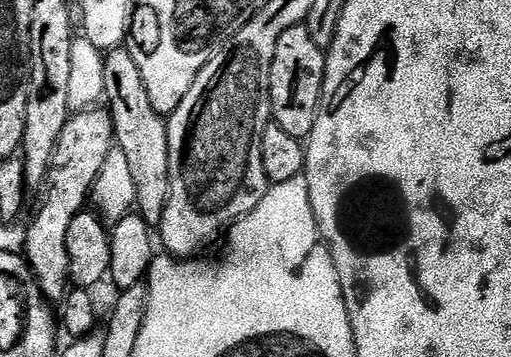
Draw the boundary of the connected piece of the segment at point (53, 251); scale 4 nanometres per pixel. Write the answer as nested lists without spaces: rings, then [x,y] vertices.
[[[103,106],[76,111],[67,119],[61,136],[57,138],[53,162],[49,166],[45,191],[42,193],[43,205],[36,210],[27,228],[27,241],[22,248],[27,265],[48,301],[62,301],[69,291],[69,226],[73,218],[88,207],[95,179],[101,174],[101,166],[105,166],[105,158],[109,158],[114,144],[115,130],[111,115]]]

